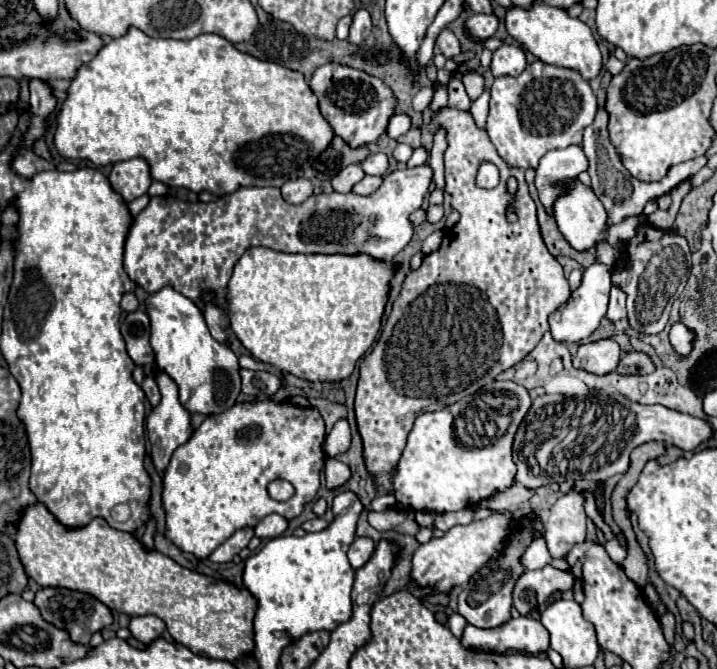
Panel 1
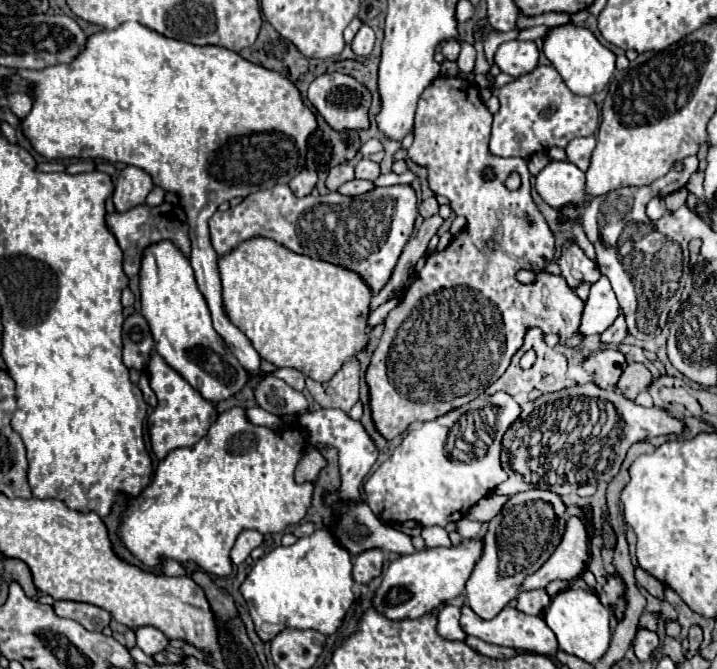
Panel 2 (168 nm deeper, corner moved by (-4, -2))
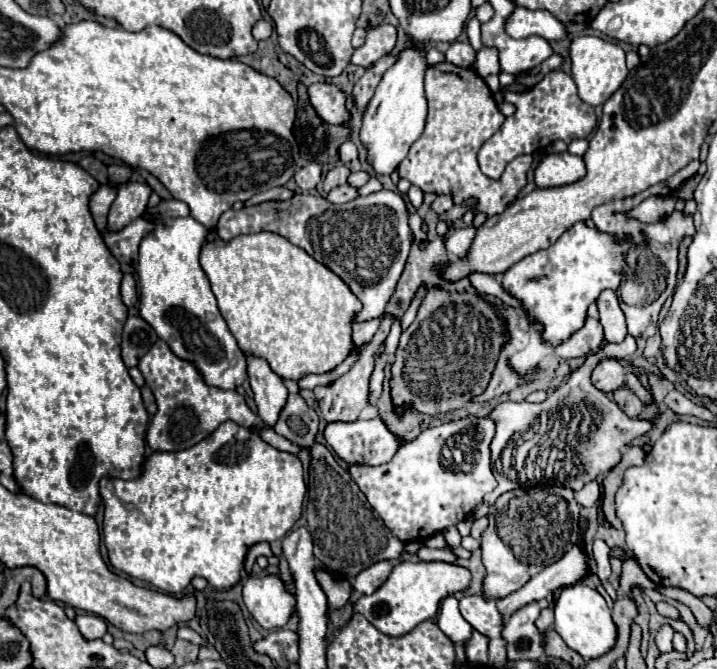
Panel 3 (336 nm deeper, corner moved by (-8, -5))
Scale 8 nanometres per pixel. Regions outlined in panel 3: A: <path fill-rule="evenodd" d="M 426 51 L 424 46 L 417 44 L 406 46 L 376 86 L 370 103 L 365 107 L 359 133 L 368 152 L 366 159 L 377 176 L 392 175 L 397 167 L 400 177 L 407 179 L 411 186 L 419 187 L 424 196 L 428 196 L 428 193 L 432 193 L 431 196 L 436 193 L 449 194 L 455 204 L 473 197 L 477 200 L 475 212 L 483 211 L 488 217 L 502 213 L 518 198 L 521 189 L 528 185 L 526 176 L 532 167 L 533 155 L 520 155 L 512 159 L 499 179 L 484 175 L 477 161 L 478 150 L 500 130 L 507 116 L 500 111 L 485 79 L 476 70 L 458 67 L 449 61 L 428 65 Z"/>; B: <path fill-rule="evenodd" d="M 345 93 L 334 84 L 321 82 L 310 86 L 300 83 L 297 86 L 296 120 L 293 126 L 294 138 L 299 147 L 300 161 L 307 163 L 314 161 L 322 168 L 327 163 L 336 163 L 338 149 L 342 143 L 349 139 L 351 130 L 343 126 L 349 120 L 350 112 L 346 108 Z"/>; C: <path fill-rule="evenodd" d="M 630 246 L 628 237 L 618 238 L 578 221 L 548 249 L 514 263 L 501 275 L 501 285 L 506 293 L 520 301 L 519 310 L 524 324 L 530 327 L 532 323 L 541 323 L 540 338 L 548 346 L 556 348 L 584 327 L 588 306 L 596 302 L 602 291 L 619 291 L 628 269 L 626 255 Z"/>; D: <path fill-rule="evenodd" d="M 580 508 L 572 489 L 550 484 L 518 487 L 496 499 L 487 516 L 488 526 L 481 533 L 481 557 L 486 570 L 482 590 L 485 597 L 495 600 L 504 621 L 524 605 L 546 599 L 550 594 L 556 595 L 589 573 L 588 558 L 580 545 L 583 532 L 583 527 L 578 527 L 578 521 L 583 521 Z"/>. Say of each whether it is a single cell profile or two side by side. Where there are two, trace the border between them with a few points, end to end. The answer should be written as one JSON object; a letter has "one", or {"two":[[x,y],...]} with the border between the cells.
{"A":{"two":[[428,65],[423,77],[426,100],[423,131],[409,146],[407,154],[397,167]]},"B":{"two":[[307,86],[307,97],[313,110],[325,122],[342,125]]},"C":"one","D":{"two":[[579,544],[575,544],[560,558],[531,576],[512,592],[494,599]]}}

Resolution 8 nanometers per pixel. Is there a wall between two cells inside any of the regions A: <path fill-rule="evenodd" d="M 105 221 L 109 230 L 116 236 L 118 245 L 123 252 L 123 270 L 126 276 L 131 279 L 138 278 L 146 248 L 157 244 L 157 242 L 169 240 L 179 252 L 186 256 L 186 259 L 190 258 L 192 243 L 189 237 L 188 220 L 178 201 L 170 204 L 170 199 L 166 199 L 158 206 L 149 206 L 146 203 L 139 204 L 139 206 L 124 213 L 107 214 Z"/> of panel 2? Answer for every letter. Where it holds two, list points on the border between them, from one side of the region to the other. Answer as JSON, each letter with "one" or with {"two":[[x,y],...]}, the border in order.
{"A":"one"}

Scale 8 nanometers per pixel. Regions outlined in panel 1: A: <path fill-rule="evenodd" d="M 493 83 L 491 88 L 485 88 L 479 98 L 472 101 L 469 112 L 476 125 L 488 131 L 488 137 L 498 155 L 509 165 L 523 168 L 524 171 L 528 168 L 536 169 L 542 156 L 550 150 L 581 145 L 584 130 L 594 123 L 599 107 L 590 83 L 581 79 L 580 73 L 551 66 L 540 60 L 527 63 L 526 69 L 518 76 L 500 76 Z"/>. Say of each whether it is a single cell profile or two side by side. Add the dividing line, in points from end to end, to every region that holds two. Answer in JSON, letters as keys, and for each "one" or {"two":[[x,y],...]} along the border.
{"A":{"two":[[491,88],[488,108],[485,128]]}}

